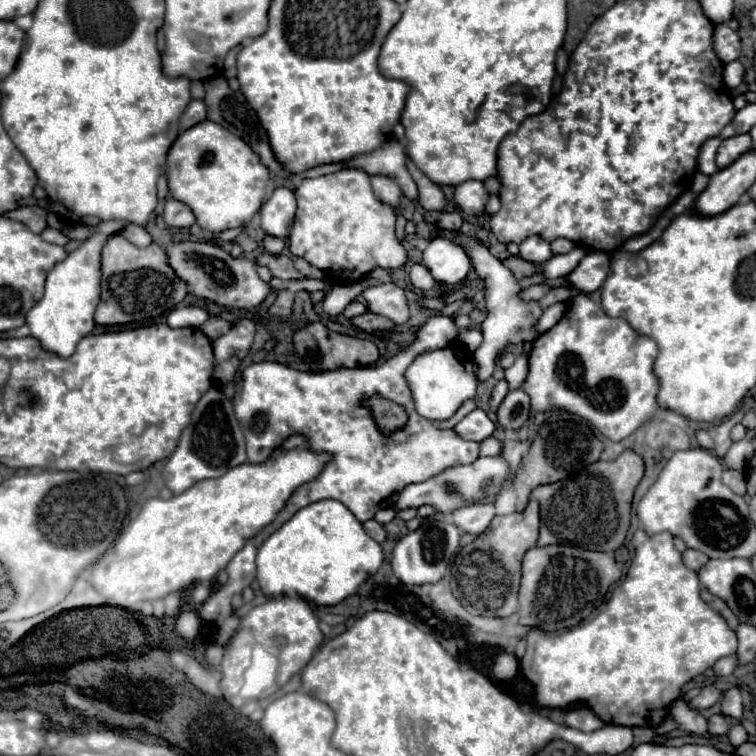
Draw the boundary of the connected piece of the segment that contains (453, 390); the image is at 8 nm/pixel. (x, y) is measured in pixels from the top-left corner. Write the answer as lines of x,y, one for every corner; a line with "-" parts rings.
448,347
416,357
414,363
406,369
404,377
412,391
412,399
416,403
418,413
432,421
450,419
466,399
474,397
478,385
472,369
472,359
464,351

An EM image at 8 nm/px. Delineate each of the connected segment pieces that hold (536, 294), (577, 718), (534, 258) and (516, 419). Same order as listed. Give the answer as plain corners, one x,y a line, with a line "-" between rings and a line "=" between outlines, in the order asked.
540,283
540,285
532,285
532,287
528,287
524,293
522,293
522,297
528,301
528,299
542,299
546,293
550,291
550,285
546,285
546,283
=
582,707
582,709
572,709
566,713
564,717
564,723
572,729
578,729
578,731
596,731
596,729
602,729
606,723
594,715
592,709
588,707
=
528,237
526,241
520,243
520,257
530,261
530,263
546,263
552,257
550,243
544,241
542,237
=
522,389
510,391
498,407
498,423
504,429
520,429
530,417
530,397

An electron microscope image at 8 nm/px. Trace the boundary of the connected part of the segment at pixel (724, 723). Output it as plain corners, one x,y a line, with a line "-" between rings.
712,715
708,719
708,731
712,735
726,735
728,729
730,729
730,723
728,723
728,719
724,715

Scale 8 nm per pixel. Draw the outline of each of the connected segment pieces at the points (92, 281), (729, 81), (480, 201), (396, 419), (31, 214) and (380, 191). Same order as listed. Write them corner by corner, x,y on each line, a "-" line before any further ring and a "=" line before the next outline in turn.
104,221
96,225
94,235
76,251
68,253
68,257
48,273
44,297
30,309
26,317
30,335
36,337
46,351
66,359
74,353
78,341
94,329
94,311
100,303
100,249
104,247
104,241
124,225
128,225
128,221
=
738,59
724,67
724,83
730,89
736,89
742,83
742,79
744,79
744,65
=
464,181
454,187
454,201
466,215
484,215
488,191
480,181
=
372,395
370,399
364,399
362,405
372,413
378,429
384,435
392,435
394,431
404,429
408,423
406,409
382,395
=
34,205
34,207
16,207
8,213
4,213
8,219
14,219
14,221
20,221
24,225
28,225
32,229
32,233
42,233
48,225
46,225
46,217
48,217
48,211
40,205
=
372,175
370,179
372,179
372,189
374,189
376,197
382,203
390,205
392,209
398,209
402,193
400,193
400,187
396,185
396,181
390,177
380,177
380,175

